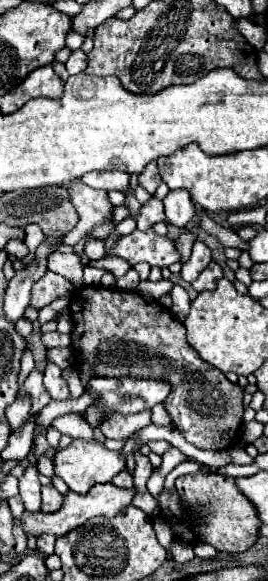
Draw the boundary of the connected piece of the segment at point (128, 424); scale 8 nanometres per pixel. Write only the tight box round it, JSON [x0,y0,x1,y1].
[101,410,151,438]

